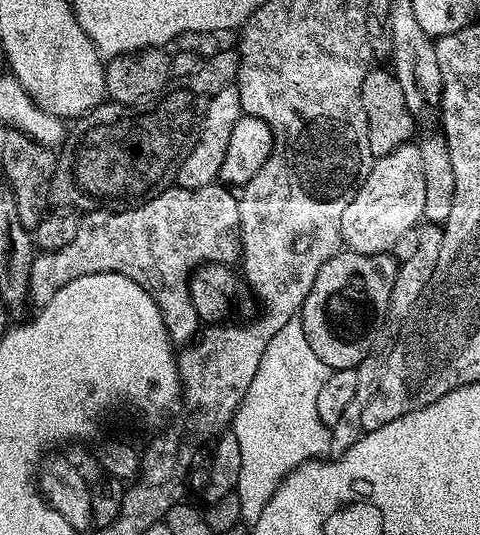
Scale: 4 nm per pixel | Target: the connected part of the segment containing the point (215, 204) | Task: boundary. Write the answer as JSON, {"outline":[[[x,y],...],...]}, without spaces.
{"outline":[[[221,183],[195,189],[171,187],[157,193],[155,197],[148,198],[141,205],[126,207],[121,211],[110,207],[95,208],[98,209],[95,213],[82,217],[76,236],[72,243],[68,243],[68,247],[60,247],[56,251],[42,251],[35,256],[34,262],[30,264],[29,300],[38,301],[39,306],[44,306],[50,302],[56,290],[72,283],[72,279],[80,279],[80,275],[119,273],[144,287],[144,291],[156,303],[171,341],[193,342],[200,333],[200,318],[190,298],[190,274],[200,265],[234,263],[240,257],[240,207],[238,197],[230,193],[233,192]]]}

